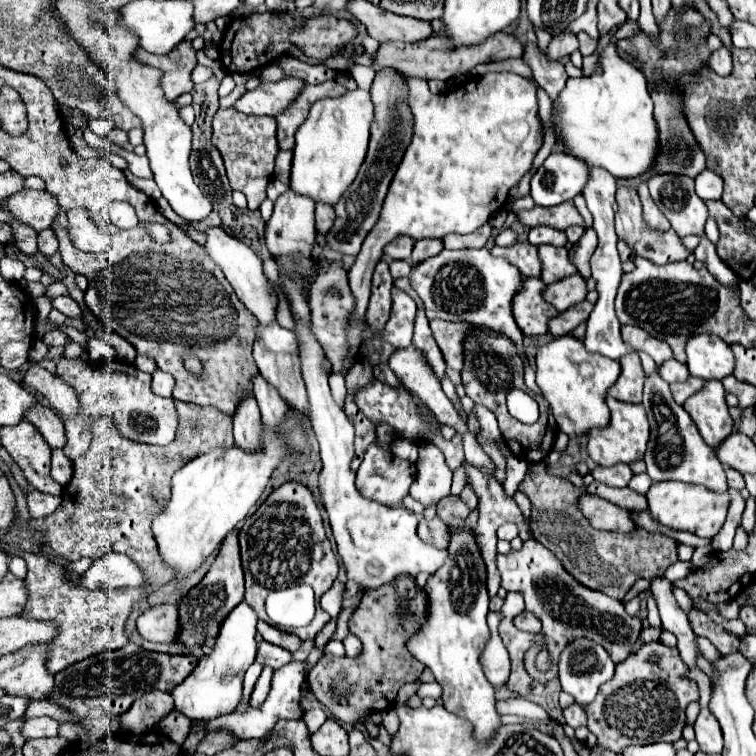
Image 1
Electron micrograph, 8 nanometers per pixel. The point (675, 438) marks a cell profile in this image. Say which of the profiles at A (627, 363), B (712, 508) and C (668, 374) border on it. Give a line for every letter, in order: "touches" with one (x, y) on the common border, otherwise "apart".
A: touches (642, 390)
B: touches (691, 483)
C: touches (662, 378)

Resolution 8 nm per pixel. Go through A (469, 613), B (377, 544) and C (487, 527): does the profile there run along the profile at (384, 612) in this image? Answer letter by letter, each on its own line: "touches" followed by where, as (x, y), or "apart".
A: touches (419, 631)
B: touches (389, 582)
C: apart

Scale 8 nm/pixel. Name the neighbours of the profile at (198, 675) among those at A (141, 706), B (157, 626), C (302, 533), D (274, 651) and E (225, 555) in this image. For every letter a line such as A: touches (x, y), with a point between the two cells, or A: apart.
A: touches (172, 701)
B: apart
C: touches (250, 606)
D: touches (256, 651)
E: touches (224, 619)

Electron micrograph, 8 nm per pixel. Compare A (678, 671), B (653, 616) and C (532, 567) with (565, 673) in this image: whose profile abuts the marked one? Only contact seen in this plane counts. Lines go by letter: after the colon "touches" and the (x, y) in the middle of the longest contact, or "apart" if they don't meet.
A: touches (601, 685)
B: apart
C: touches (592, 641)

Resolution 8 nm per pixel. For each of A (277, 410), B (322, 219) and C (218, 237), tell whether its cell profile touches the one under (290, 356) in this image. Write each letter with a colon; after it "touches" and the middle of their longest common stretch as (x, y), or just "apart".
A: touches (272, 385)
B: apart
C: touches (267, 323)

